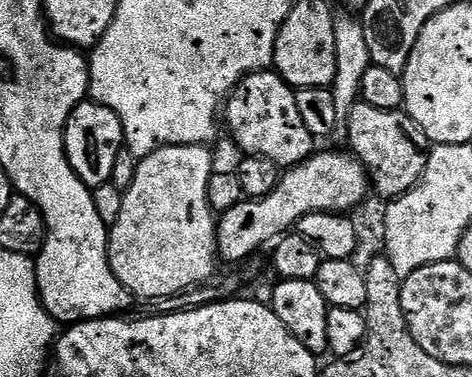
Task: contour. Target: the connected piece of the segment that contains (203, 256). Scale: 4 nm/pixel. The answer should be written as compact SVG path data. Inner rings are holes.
M170 145L169 147L161 147L157 151L153 151L153 155L142 158L136 164L133 183L123 195L121 216L117 218L115 225L110 226L107 239L107 254L109 255L109 263L111 264L113 275L116 281L120 281L123 284L123 288L128 289L136 298L147 297L146 299L154 299L157 297L177 297L181 293L186 293L189 289L202 287L212 280L211 276L215 273L215 261L217 262L219 248L215 242L217 214L209 203L209 179L211 178L211 174L216 172L217 169L214 159L211 158L211 151L205 145Z

